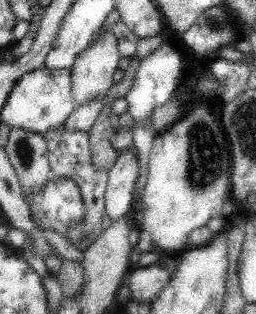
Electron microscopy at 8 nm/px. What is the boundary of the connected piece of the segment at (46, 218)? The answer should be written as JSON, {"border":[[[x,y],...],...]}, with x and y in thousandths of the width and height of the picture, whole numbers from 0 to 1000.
{"border":[[[273,564],[188,570],[176,589],[98,631],[133,717],[258,752],[277,717],[340,694],[340,666],[297,576]]]}

